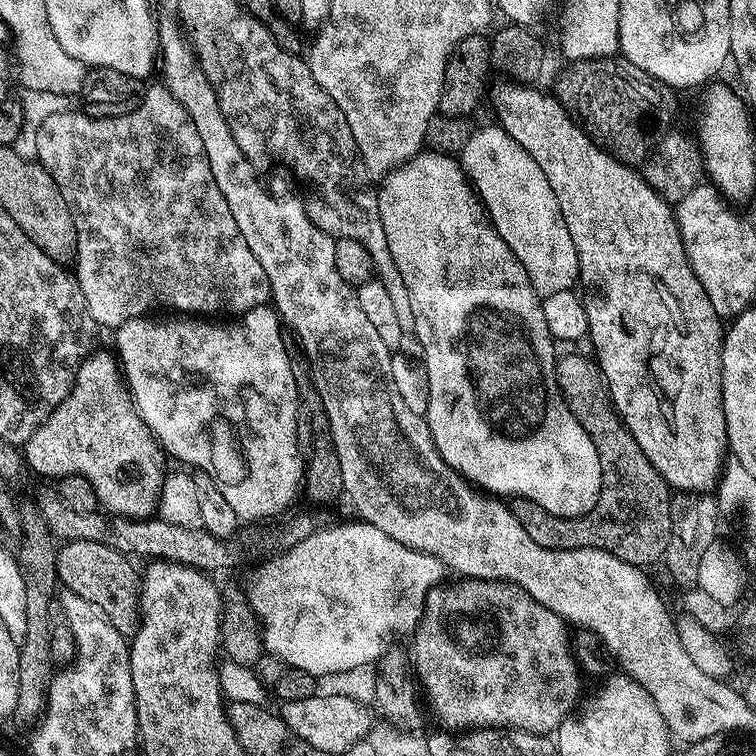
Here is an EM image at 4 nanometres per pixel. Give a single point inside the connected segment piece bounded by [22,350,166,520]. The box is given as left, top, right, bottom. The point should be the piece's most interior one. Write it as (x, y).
(96, 432)

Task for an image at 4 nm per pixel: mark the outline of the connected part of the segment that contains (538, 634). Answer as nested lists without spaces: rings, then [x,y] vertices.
[[[470,578],[461,587],[443,588],[441,587],[431,593],[426,605],[426,615],[414,636],[414,641],[416,640],[416,672],[420,675],[425,690],[428,691],[428,700],[432,703],[437,718],[444,723],[441,725],[450,730],[510,728],[518,732],[555,733],[556,727],[567,716],[571,716],[573,708],[576,707],[582,696],[582,693],[580,693],[582,674],[572,654],[570,628],[566,621],[558,614],[546,610],[533,596],[519,588],[518,585],[502,580],[473,580]]]

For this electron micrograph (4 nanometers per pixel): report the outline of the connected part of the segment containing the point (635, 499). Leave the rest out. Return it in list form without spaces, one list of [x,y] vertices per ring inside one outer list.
[[[576,352],[570,353],[569,356],[561,355],[556,361],[556,377],[574,418],[578,418],[578,422],[584,425],[584,429],[592,436],[594,450],[598,450],[598,458],[602,462],[602,486],[598,494],[598,502],[585,516],[565,518],[542,510],[529,500],[520,500],[511,505],[513,514],[518,518],[518,522],[522,522],[522,530],[530,534],[530,542],[538,542],[538,546],[546,550],[593,548],[614,554],[614,558],[622,558],[622,562],[627,564],[659,565],[666,554],[666,546],[670,546],[673,489],[664,481],[662,474],[654,470],[650,458],[642,454],[642,446],[634,442],[634,434],[630,434],[630,430],[624,424],[624,419],[620,417],[620,412],[614,406],[608,389],[608,380],[591,355],[579,356]]]

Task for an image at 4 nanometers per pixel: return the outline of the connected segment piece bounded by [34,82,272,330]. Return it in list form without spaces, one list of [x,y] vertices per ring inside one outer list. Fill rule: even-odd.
[[[149,83],[144,90],[142,98],[142,106],[138,106],[138,110],[134,110],[125,116],[115,116],[114,118],[102,118],[97,120],[94,116],[89,116],[83,110],[77,112],[52,112],[40,124],[40,129],[36,132],[36,153],[35,159],[50,174],[50,178],[54,178],[54,182],[58,186],[58,190],[62,190],[62,198],[66,198],[66,206],[70,206],[70,214],[74,218],[74,230],[76,231],[76,259],[74,261],[74,275],[76,281],[80,283],[82,294],[86,294],[86,306],[90,310],[90,314],[94,318],[94,322],[101,328],[109,328],[115,330],[121,328],[123,324],[130,318],[138,318],[145,314],[151,313],[152,308],[156,308],[159,304],[165,304],[168,310],[175,310],[180,314],[212,314],[208,312],[232,312],[228,314],[243,314],[254,310],[255,308],[263,308],[271,301],[272,287],[266,278],[266,270],[262,270],[262,262],[258,262],[258,258],[254,258],[254,254],[250,250],[250,246],[246,246],[246,238],[240,236],[238,230],[238,222],[234,222],[234,214],[230,214],[230,206],[226,206],[226,198],[222,198],[222,190],[218,190],[218,182],[214,182],[214,174],[210,170],[210,162],[206,158],[206,146],[202,146],[202,138],[198,135],[198,129],[194,126],[194,122],[190,118],[190,114],[186,114],[186,110],[180,102],[172,94],[170,90],[165,88],[163,83]]]

